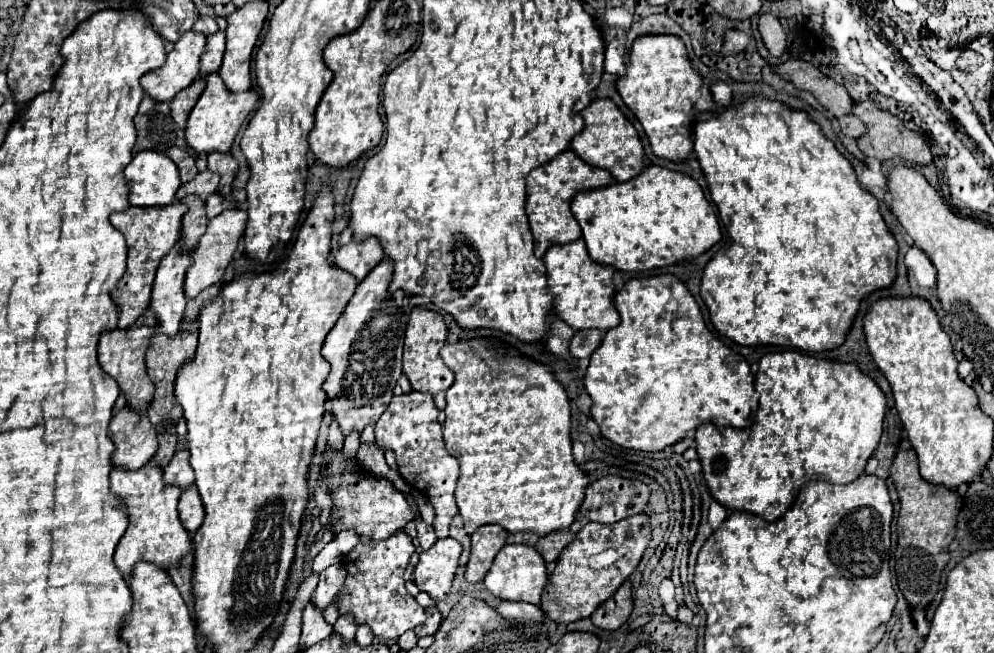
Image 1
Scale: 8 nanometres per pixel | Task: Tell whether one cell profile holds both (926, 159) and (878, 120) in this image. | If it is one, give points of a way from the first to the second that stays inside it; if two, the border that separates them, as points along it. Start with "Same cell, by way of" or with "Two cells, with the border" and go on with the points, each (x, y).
Same cell, by way of (899, 143)

